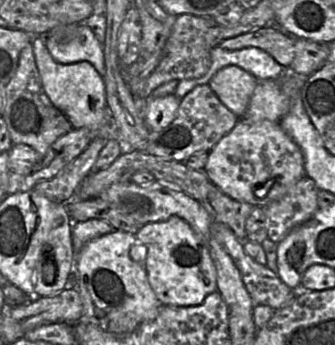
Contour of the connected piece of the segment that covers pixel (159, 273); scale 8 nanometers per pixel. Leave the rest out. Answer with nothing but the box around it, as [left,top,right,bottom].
[136,216,217,306]

